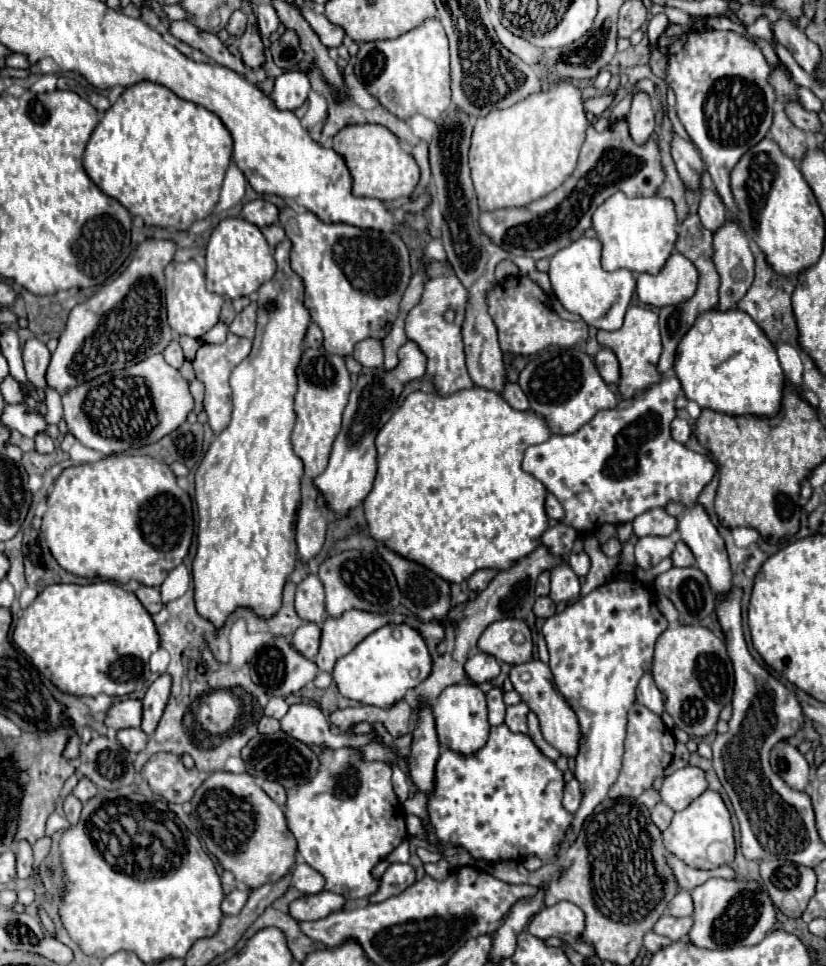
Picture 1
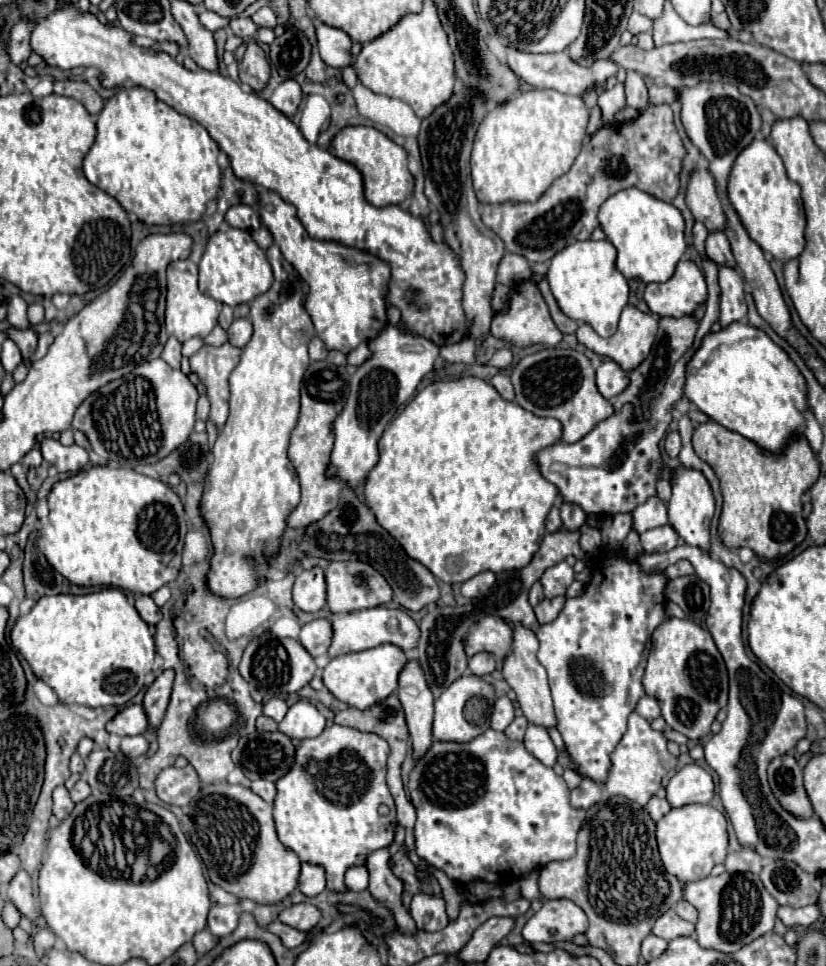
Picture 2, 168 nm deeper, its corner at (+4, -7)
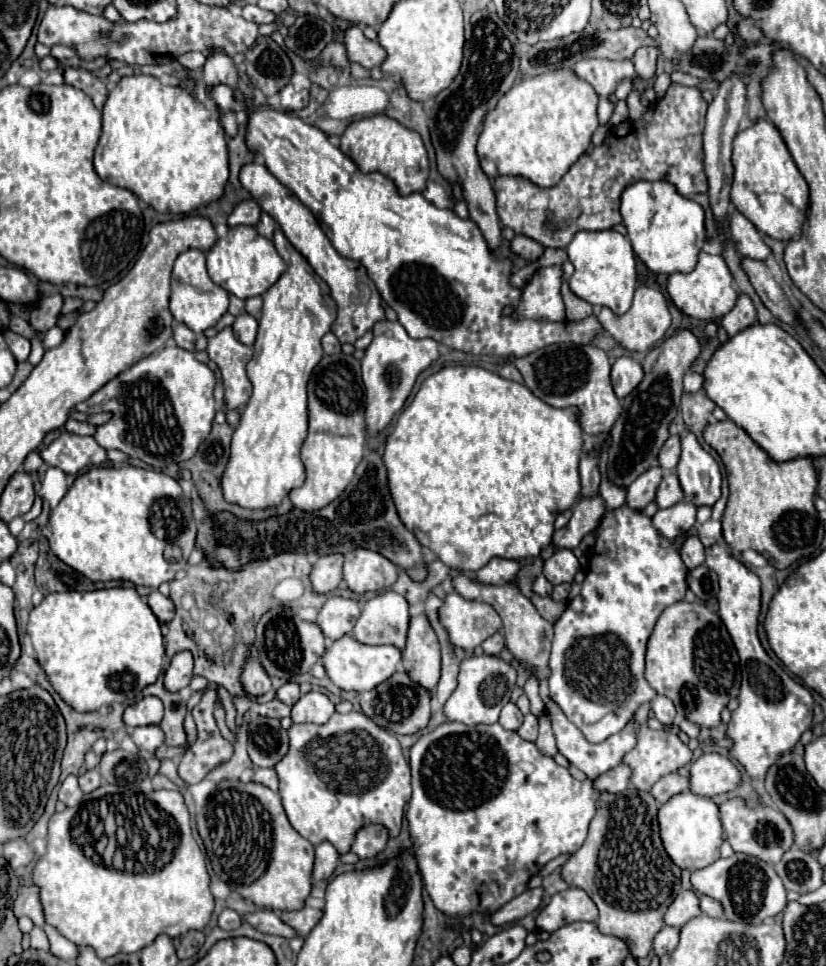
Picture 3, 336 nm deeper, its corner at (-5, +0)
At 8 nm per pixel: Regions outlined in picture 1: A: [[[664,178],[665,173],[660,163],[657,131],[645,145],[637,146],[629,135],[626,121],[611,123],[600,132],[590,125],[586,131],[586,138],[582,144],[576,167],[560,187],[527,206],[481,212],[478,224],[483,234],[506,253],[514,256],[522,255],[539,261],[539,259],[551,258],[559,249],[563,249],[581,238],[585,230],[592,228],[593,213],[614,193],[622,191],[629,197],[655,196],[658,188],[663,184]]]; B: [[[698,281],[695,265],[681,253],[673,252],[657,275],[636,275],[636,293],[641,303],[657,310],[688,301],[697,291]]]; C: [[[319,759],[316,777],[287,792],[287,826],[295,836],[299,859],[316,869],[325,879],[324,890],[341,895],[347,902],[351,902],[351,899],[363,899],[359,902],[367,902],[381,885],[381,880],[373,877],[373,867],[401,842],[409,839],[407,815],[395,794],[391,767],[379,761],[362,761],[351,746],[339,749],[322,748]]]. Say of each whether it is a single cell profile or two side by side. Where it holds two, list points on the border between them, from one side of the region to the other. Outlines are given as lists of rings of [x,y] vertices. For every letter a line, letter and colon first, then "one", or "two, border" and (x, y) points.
A: one
B: one
C: one

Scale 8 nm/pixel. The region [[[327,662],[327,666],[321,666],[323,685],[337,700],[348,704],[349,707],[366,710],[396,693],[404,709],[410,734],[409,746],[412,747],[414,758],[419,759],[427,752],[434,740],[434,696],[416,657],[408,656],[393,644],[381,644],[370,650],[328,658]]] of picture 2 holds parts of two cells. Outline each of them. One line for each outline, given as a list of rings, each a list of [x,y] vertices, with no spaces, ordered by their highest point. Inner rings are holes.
[[[381,644],[370,650],[342,654],[336,658],[328,658],[329,664],[321,666],[322,682],[337,700],[348,704],[349,707],[366,710],[396,693],[398,678],[407,659],[408,654],[393,644]]]
[[[409,656],[400,672],[396,694],[405,713],[408,726],[412,754],[415,759],[423,756],[430,748],[432,722],[434,720],[434,696],[422,672],[421,664],[416,657]]]

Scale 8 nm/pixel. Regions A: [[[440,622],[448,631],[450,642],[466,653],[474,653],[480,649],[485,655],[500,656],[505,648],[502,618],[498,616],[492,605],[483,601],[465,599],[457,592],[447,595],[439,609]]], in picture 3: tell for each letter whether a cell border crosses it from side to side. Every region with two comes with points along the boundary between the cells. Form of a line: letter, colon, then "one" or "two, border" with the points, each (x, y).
A: two, border (502, 632), (494, 632), (488, 636), (479, 645), (480, 648)

